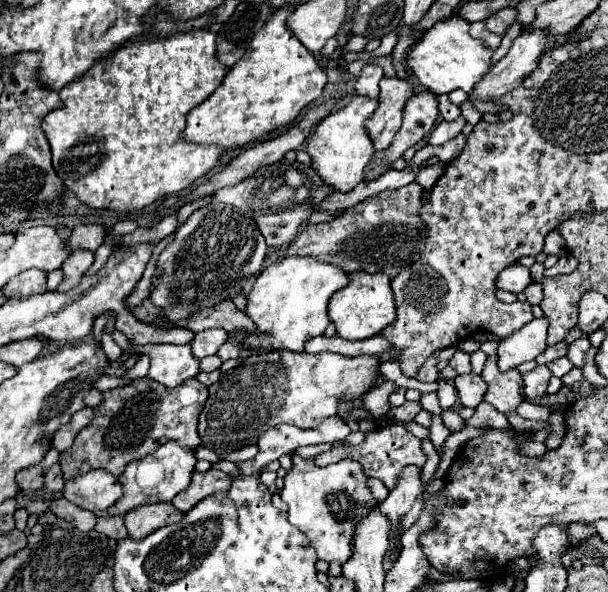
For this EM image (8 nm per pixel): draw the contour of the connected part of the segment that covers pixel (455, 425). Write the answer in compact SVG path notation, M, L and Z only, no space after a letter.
M447 409L443 415L445 415L445 417L443 417L443 423L445 423L445 427L447 427L451 433L459 433L461 429L465 429L465 421L459 417L457 411Z

